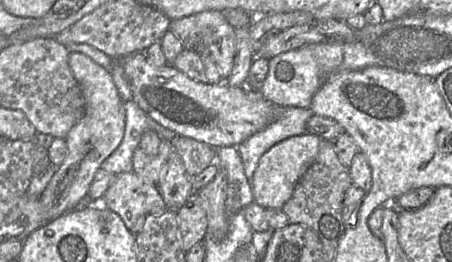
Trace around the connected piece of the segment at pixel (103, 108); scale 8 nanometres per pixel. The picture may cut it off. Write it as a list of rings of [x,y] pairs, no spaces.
[[[72,52],[69,66],[79,83],[85,101],[85,114],[68,132],[67,156],[40,195],[42,207],[50,222],[72,211],[88,199],[90,185],[101,164],[118,148],[125,132],[125,108],[110,70],[94,62],[87,55]]]

